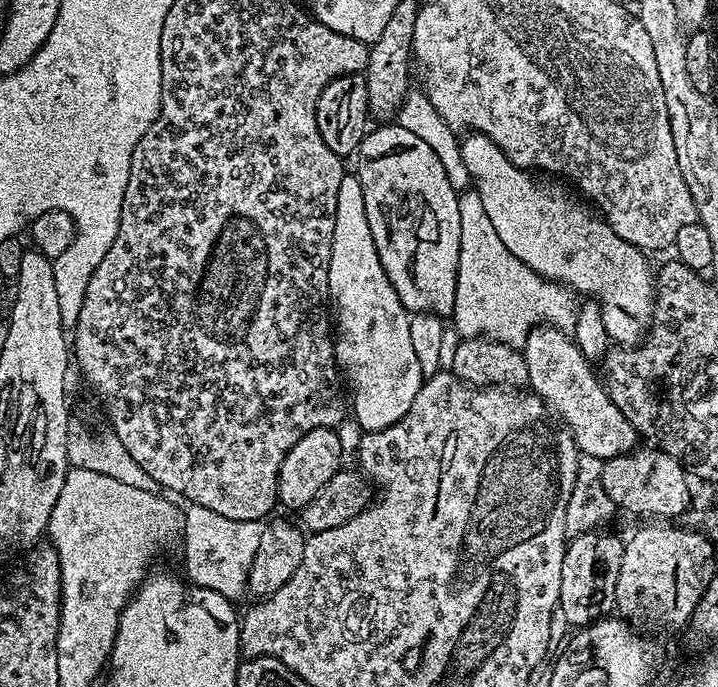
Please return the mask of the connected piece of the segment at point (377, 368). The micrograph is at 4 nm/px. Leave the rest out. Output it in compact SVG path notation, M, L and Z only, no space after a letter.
M345 174L342 186L338 186L338 206L334 210L334 242L330 250L328 271L328 295L334 305L336 359L350 389L351 415L364 432L386 430L386 426L394 426L394 422L398 422L406 414L406 410L410 410L410 402L414 402L414 394L418 394L426 377L418 366L414 346L410 343L410 313L402 306L394 286L386 278L380 265L378 250L370 234L370 222L366 222L366 198L362 198L362 182L356 174Z

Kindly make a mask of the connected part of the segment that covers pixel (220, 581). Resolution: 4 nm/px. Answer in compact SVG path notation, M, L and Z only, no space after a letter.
M188 504L182 515L187 579L199 588L209 588L222 594L227 600L239 601L239 596L248 592L250 566L254 562L254 554L258 554L258 542L262 542L265 521L222 518L222 514L214 514L214 510L206 510L206 506L197 504Z

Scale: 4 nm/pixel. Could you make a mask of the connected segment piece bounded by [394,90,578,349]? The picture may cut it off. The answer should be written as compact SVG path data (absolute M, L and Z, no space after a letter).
M409 91L408 97L402 102L394 120L406 130L410 130L410 134L422 138L422 142L426 142L426 146L430 146L430 150L434 150L434 154L438 154L438 162L442 162L442 167L446 170L446 178L450 178L450 186L454 186L454 190L460 197L458 214L462 218L462 242L458 258L454 310L450 317L451 323L456 323L457 337L484 336L487 340L497 340L511 348L523 349L527 336L537 325L552 325L563 330L575 329L578 300L572 289L563 284L557 284L555 280L547 280L546 283L540 284L543 276L539 276L537 272L532 276L524 276L524 266L520 268L520 265L523 264L522 261L514 258L514 254L510 254L510 250L506 250L502 238L498 238L498 233L494 231L490 217L486 214L485 207L482 206L482 198L475 190L464 192L464 187L469 187L470 181L466 162L462 162L460 140L454 129L444 121L442 114L438 114L438 110L434 110L428 95L423 91Z

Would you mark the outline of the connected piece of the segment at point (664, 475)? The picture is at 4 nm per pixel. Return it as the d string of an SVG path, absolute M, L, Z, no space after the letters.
M655 446L637 447L624 456L603 461L602 486L617 509L637 512L644 518L679 518L690 506L688 500L689 473L679 460Z

